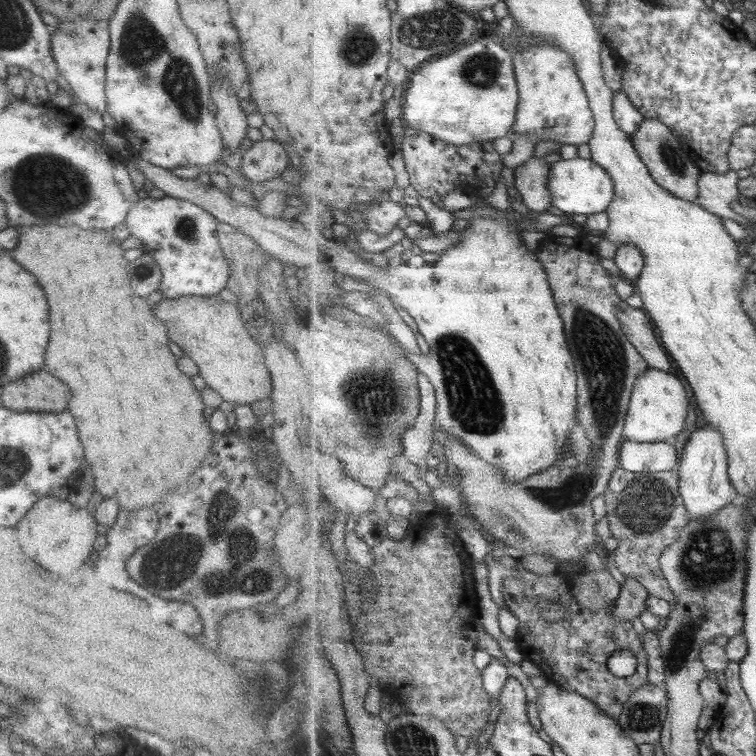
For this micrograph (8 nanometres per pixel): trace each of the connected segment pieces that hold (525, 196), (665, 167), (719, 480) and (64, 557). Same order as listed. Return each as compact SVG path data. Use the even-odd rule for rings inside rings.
M530 158L523 166L515 170L514 188L521 195L522 203L533 212L543 214L552 205L549 188L549 173L552 164L546 164L543 158Z
M645 117L637 132L633 133L632 141L640 157L645 161L645 165L648 166L648 170L659 184L683 200L694 202L698 200L702 171L693 164L694 156L692 153L683 149L679 138L671 132L663 121L660 121L657 117Z
M709 426L695 430L683 448L679 468L680 491L692 519L709 518L740 500L728 470L728 456L721 433Z
M45 496L29 508L29 512L17 524L17 538L21 542L21 552L27 554L41 568L55 574L69 574L79 568L89 554L93 554L97 526L94 516L84 509L77 509L67 500Z

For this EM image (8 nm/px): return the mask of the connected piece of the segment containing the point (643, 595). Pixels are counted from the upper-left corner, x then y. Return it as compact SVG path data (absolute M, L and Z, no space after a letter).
M626 578L622 586L621 594L616 600L616 607L612 610L612 616L616 620L635 620L645 610L648 610L650 593L641 581L634 578Z

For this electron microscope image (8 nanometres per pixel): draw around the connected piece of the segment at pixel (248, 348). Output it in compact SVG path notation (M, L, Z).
M189 295L163 299L157 304L151 304L151 310L153 310L155 318L165 322L169 340L175 342L183 350L183 354L189 356L197 364L199 376L205 380L205 384L209 388L213 388L219 394L219 397L227 403L249 405L255 401L265 400L270 397L271 380L269 372L265 364L263 364L261 348L253 342L249 332L243 328L239 310L235 306L237 304L223 301L218 295Z

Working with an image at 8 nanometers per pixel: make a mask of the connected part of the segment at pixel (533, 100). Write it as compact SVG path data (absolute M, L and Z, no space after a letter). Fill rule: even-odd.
M531 43L531 47L513 53L516 79L520 92L516 123L511 134L532 136L536 140L554 140L563 144L587 144L593 138L596 120L584 84L577 74L573 59L553 44Z

